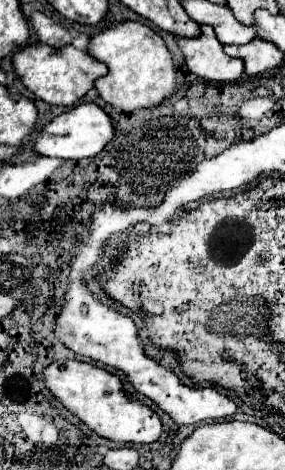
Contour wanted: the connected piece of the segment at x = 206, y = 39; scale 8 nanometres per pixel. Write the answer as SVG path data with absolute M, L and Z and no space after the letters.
M202 25L202 35L196 39L178 39L178 47L188 69L202 79L232 83L244 75L244 61L224 53L224 45L210 25Z

